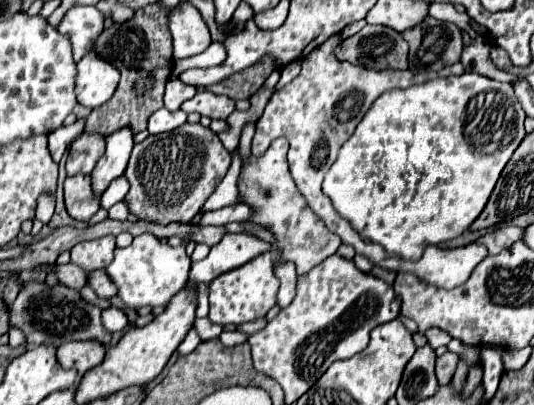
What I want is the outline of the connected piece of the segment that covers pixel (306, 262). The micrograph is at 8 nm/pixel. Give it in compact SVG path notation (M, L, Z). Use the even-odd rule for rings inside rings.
M280 137L270 145L270 149L262 157L250 157L248 165L242 167L240 171L238 189L242 203L248 203L250 207L256 209L256 215L250 221L272 229L272 233L278 239L282 259L292 261L296 265L298 275L302 275L308 273L314 265L322 263L326 257L334 255L336 249L340 247L340 237L324 227L322 219L318 219L314 211L310 211L304 197L298 193L288 171L286 153L288 141Z

